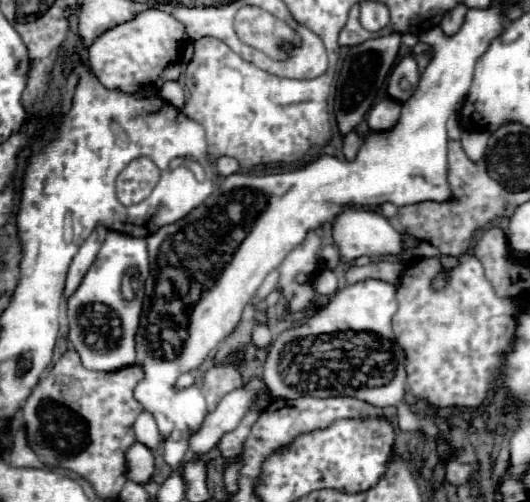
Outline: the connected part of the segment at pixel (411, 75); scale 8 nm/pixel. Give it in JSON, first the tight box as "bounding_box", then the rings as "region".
{"bounding_box":[387,57,419,103],"region":[[[403,57],[397,67],[393,69],[389,83],[387,83],[387,93],[399,101],[405,103],[417,89],[419,83],[419,71],[417,71],[417,63],[413,57]]]}

